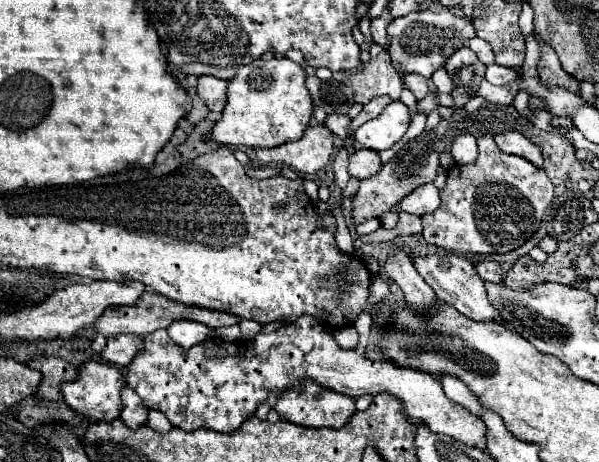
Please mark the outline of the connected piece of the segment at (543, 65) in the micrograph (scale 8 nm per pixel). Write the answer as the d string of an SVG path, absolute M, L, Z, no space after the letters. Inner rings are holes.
M542 41L542 59L538 63L538 73L540 73L540 79L548 85L564 85L566 89L578 91L578 81L560 67L558 55L544 41Z

